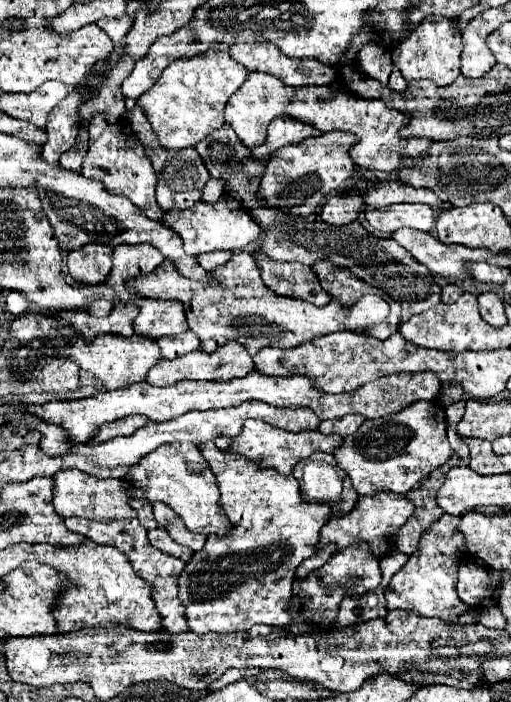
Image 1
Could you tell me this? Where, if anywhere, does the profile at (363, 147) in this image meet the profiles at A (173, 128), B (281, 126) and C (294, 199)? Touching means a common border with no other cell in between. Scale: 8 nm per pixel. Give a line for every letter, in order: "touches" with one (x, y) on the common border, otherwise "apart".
A: touches (231, 95)
B: touches (290, 116)
C: touches (351, 146)

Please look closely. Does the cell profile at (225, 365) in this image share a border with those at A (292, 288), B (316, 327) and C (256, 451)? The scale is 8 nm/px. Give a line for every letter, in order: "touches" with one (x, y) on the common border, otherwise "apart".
A: apart
B: touches (223, 345)
C: apart

